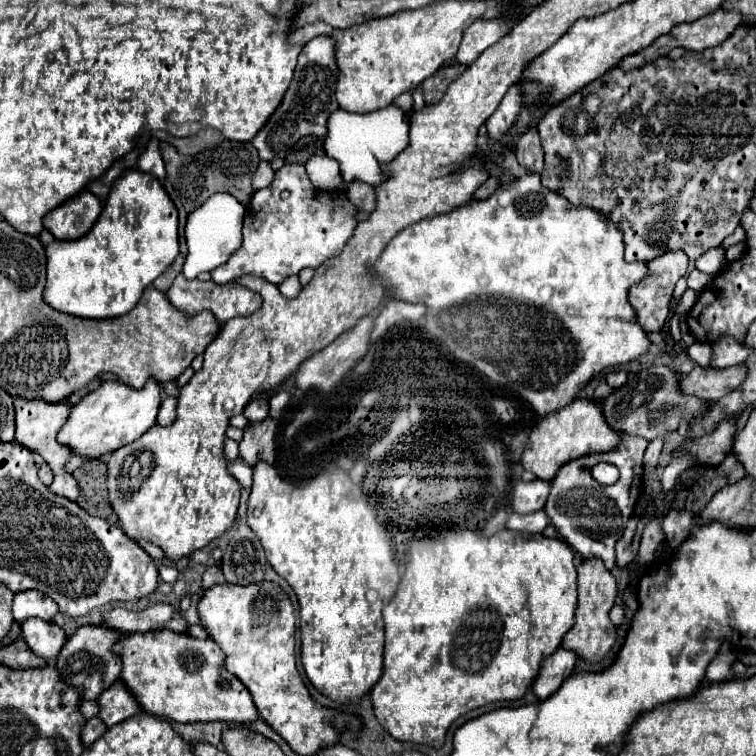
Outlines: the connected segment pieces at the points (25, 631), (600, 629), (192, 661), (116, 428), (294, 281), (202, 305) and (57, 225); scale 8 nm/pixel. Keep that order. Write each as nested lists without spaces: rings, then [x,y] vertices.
[[[39,619],[23,621],[21,637],[37,657],[43,657],[47,661],[59,655],[59,647],[63,647],[63,641],[67,639],[63,629],[59,629],[53,623],[39,621]]]
[[[589,559],[577,567],[579,573],[579,605],[577,605],[577,621],[573,629],[563,637],[561,647],[575,651],[575,655],[589,663],[599,663],[611,651],[617,641],[617,629],[609,619],[609,611],[615,605],[617,583],[615,577],[603,567],[599,559]]]
[[[157,629],[123,635],[113,645],[123,667],[119,679],[137,699],[143,711],[179,723],[193,721],[235,721],[251,723],[257,709],[239,679],[223,669],[223,651],[211,639],[195,639],[187,633]]]
[[[153,379],[137,391],[121,381],[103,381],[101,387],[89,395],[85,395],[69,413],[67,423],[57,433],[57,441],[63,447],[69,447],[73,455],[85,459],[99,459],[105,453],[113,453],[115,449],[129,445],[139,439],[149,427],[155,425],[155,417],[161,405],[161,385]]]
[[[295,275],[295,277],[289,277],[287,281],[283,281],[283,285],[279,285],[279,291],[287,297],[287,299],[291,299],[291,297],[297,297],[299,295],[299,291],[301,291],[301,283],[299,283],[299,277]]]
[[[177,275],[177,279],[173,281],[173,285],[169,287],[167,291],[167,297],[169,301],[179,309],[179,311],[185,311],[189,315],[195,315],[195,313],[201,313],[201,311],[211,311],[221,323],[233,319],[233,317],[247,317],[251,313],[255,313],[261,305],[261,297],[259,293],[243,287],[243,285],[237,285],[237,283],[227,283],[225,285],[218,285],[213,281],[199,281],[199,279],[185,279],[183,275]]]
[[[83,193],[83,197],[75,197],[75,201],[67,201],[67,205],[59,205],[59,209],[47,213],[43,227],[55,239],[79,239],[93,227],[101,209],[103,205],[93,193]]]

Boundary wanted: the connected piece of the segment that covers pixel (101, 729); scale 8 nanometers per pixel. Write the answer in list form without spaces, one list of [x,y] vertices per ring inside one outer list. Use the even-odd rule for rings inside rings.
[[[99,717],[87,719],[87,723],[85,723],[83,729],[81,729],[81,741],[83,741],[83,747],[93,745],[105,731],[107,731],[107,727],[103,725],[103,721],[99,721]]]

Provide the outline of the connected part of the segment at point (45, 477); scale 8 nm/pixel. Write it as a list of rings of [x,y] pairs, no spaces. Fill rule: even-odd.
[[[35,453],[35,463],[37,463],[37,467],[39,467],[39,479],[45,483],[45,485],[51,485],[51,479],[53,479],[53,473],[51,473],[51,469],[49,469],[49,465]]]

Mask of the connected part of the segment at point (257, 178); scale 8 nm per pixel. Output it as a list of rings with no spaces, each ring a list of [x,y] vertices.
[[[261,161],[255,175],[253,175],[253,189],[257,191],[257,189],[267,187],[273,181],[273,177],[275,177],[275,171],[269,167],[267,161]]]

